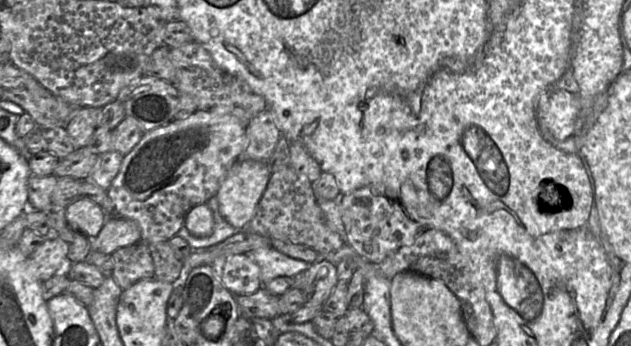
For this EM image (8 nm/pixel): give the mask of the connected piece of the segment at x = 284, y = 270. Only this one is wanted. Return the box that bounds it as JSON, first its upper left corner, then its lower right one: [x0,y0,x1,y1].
[245,246,311,284]

